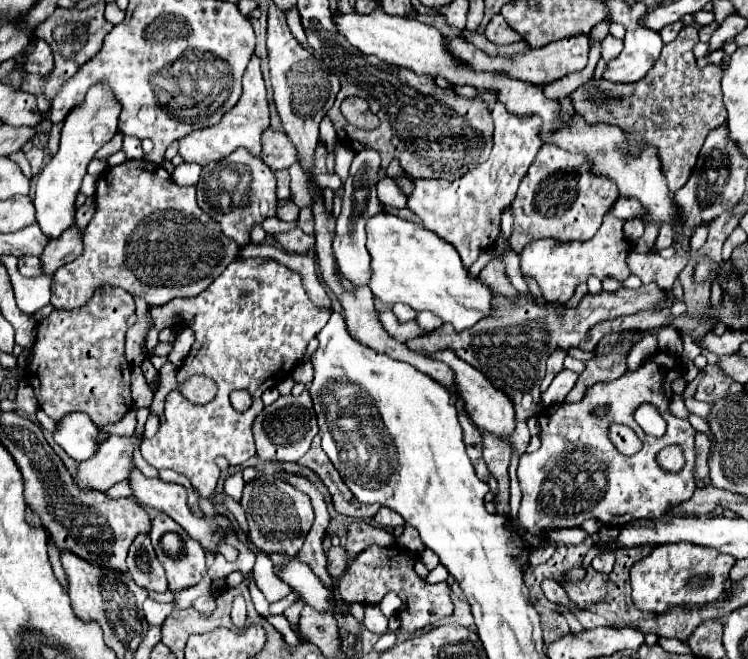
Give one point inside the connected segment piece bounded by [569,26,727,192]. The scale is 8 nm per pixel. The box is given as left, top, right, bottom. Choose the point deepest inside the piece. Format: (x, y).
(673, 108)

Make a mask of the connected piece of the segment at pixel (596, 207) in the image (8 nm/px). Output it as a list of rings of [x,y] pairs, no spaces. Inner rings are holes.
[[[545,144],[519,184],[511,208],[515,222],[509,244],[515,252],[521,252],[529,242],[541,238],[553,238],[557,242],[589,240],[617,198],[617,184],[611,178],[595,176],[591,172],[591,160],[585,154],[571,154],[555,144]]]

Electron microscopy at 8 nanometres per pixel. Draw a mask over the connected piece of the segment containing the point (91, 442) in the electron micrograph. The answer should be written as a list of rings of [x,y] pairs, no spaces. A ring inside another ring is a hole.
[[[81,412],[65,416],[53,436],[55,442],[77,462],[89,460],[99,450],[99,428],[89,416],[83,416]]]

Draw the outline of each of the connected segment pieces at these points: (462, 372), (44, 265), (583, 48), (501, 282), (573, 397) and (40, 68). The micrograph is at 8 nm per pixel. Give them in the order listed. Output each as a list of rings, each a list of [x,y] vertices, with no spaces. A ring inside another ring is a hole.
[[[445,348],[445,350],[439,350],[435,354],[429,354],[429,358],[445,362],[453,370],[453,374],[455,374],[453,388],[463,400],[465,414],[473,420],[473,424],[477,428],[481,428],[485,432],[491,432],[495,436],[501,436],[501,438],[509,438],[511,436],[511,432],[515,428],[515,408],[513,408],[511,400],[507,400],[507,396],[503,396],[503,392],[499,392],[477,368],[473,368],[471,364],[463,362],[461,358],[457,358],[457,354],[451,348]]]
[[[75,226],[75,228],[71,228],[71,232],[65,232],[59,240],[49,240],[47,242],[45,250],[39,256],[41,272],[43,274],[53,274],[63,264],[75,260],[81,250],[83,250],[83,238],[81,238],[81,232]]]
[[[575,36],[575,40],[559,40],[559,44],[547,44],[543,48],[527,48],[521,54],[513,56],[489,56],[475,48],[469,42],[463,42],[461,38],[453,38],[447,42],[447,50],[453,58],[459,62],[465,62],[475,72],[493,72],[493,74],[505,74],[513,80],[523,80],[531,84],[549,84],[553,80],[559,80],[571,72],[581,72],[587,66],[589,56],[589,38],[587,36]]]
[[[493,260],[489,262],[481,274],[479,274],[481,282],[485,286],[489,286],[491,290],[495,290],[497,294],[505,294],[507,298],[515,296],[515,288],[509,284],[509,278],[505,276],[505,270],[503,270],[503,260]]]
[[[627,332],[605,336],[597,344],[597,350],[595,350],[601,356],[591,360],[591,362],[587,362],[587,368],[579,374],[579,380],[573,386],[573,390],[567,394],[565,402],[579,402],[583,398],[585,390],[591,388],[595,382],[611,382],[611,380],[617,380],[619,376],[623,376],[627,372],[627,358],[625,358],[625,354],[639,340],[641,340],[641,334],[635,334],[629,340]],[[619,338],[623,338],[623,342],[615,344]]]
[[[43,40],[35,42],[35,52],[31,52],[25,70],[29,74],[39,74],[39,76],[49,76],[51,74],[53,54],[51,54],[51,48]]]

